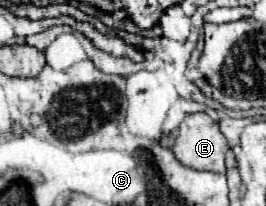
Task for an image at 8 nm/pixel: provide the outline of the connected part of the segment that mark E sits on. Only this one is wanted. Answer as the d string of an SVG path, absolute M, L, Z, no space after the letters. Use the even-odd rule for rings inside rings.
M207 113L185 117L177 131L173 155L181 165L197 171L225 173L227 139Z

